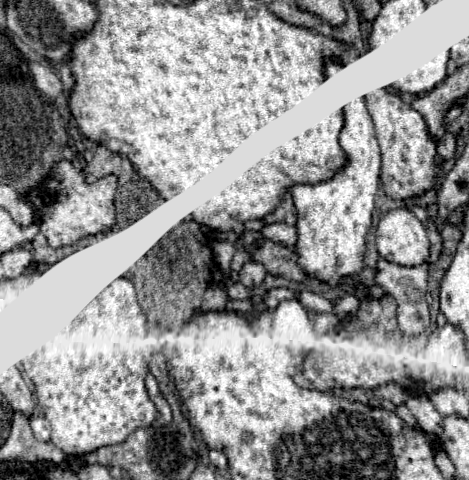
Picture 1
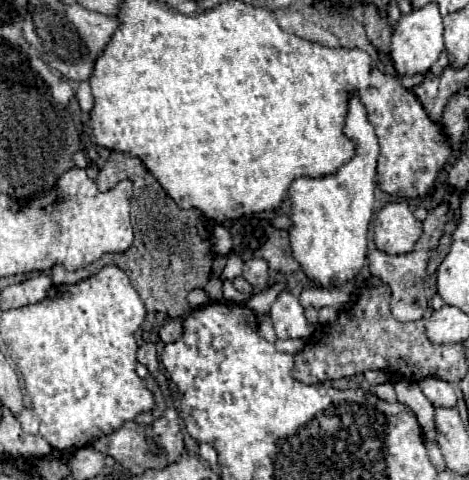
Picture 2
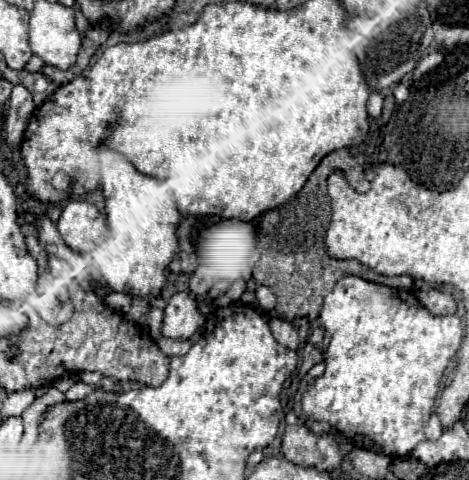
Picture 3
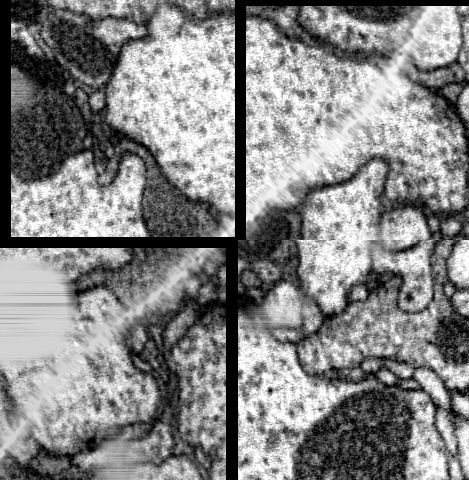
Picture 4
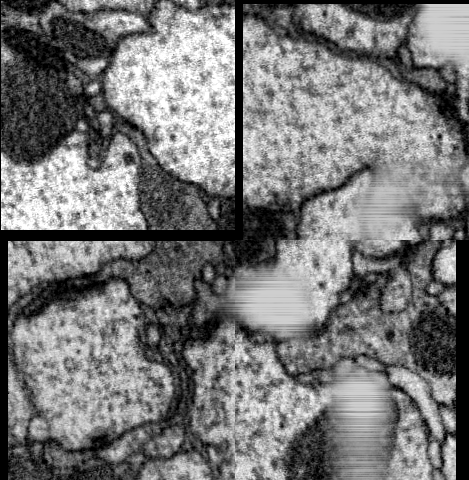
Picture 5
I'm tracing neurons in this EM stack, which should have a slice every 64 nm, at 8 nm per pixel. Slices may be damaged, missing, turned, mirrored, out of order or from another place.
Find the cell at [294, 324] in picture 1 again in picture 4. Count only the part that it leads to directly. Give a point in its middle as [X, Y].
[282, 307]

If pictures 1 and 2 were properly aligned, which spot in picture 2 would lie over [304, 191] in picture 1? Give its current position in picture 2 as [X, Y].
[303, 183]

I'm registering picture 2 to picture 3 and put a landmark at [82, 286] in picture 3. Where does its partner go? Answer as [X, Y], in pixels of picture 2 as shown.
[379, 284]

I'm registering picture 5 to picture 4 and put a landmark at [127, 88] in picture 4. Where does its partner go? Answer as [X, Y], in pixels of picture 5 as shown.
[120, 77]

